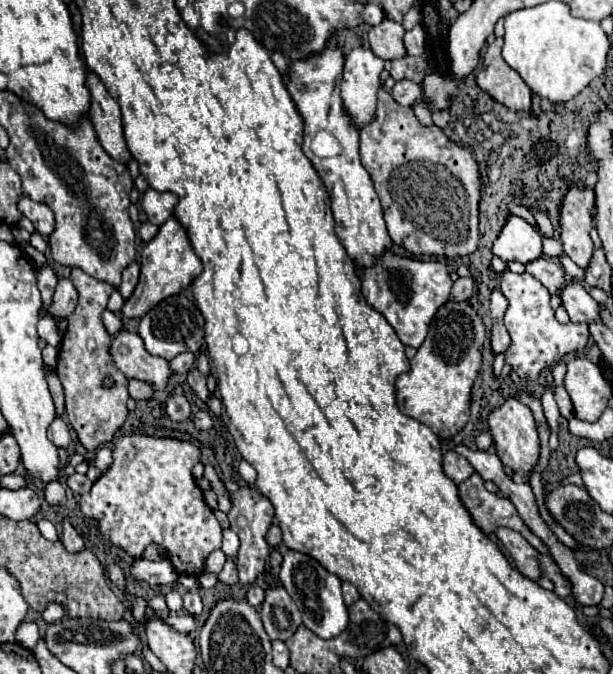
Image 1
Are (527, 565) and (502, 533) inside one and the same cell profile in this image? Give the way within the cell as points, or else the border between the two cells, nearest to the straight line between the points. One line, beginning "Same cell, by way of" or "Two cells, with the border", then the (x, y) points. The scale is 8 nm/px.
Same cell, by way of (514, 551)

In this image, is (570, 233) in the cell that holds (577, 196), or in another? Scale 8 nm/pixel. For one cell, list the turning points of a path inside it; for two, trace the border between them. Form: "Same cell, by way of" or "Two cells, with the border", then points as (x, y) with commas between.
Same cell, by way of (575, 215)

